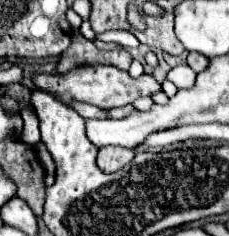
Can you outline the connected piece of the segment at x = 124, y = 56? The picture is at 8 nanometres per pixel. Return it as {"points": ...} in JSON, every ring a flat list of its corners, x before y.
{"points":[[82,34,72,36,72,44,66,52,60,54,58,72,68,72,74,66,82,64,112,64,112,66,130,66,132,56,128,50,118,48,118,50,100,50,94,46,94,42,86,40]]}

